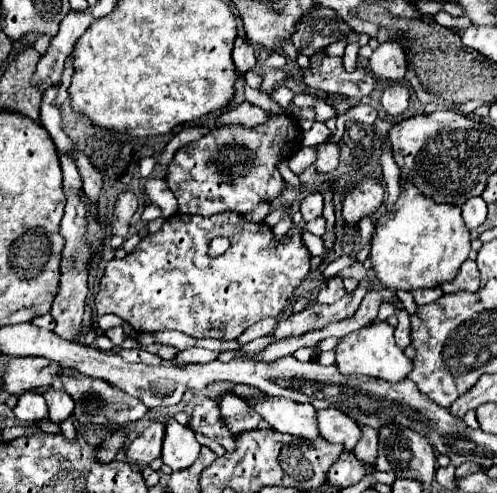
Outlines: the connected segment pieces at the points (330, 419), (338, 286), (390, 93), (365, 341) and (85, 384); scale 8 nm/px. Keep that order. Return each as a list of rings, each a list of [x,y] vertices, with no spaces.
[[[321,409],[317,411],[317,427],[321,429],[321,437],[329,443],[341,443],[345,449],[353,451],[361,431],[353,419],[349,419],[339,409]]]
[[[333,277],[321,285],[319,295],[317,295],[317,303],[335,303],[343,295],[345,295],[345,287],[343,287],[341,277]]]
[[[391,85],[383,91],[383,109],[389,115],[401,115],[409,107],[409,89],[405,85]]]
[[[375,321],[363,329],[357,329],[339,339],[335,347],[335,365],[343,375],[369,375],[385,381],[401,381],[411,371],[411,359],[395,343],[395,327],[387,321]]]
[[[75,373],[73,377],[61,375],[61,383],[65,387],[65,391],[73,397],[75,401],[75,419],[79,423],[95,423],[95,425],[123,425],[127,421],[137,421],[141,419],[149,407],[145,407],[141,401],[127,397],[127,393],[121,393],[121,389],[113,389],[113,385],[109,385],[107,381],[95,379],[95,377],[87,377],[81,373]]]

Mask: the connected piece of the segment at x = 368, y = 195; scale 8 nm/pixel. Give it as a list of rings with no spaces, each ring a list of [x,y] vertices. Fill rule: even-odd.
[[[363,179],[355,191],[349,191],[343,201],[343,219],[347,225],[357,227],[363,217],[371,217],[379,211],[385,199],[385,189],[377,179]]]

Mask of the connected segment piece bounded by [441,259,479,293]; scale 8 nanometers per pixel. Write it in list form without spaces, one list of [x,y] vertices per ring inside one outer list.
[[[467,259],[457,277],[445,285],[441,285],[443,293],[455,293],[455,291],[477,291],[479,289],[479,269],[475,265],[475,261]]]

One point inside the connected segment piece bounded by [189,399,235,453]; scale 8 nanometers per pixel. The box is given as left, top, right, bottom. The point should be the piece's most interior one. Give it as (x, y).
(206, 419)

